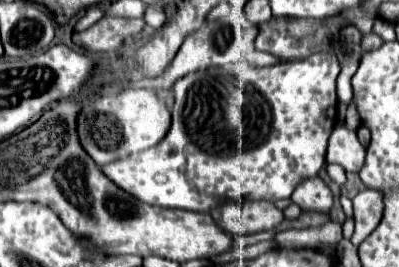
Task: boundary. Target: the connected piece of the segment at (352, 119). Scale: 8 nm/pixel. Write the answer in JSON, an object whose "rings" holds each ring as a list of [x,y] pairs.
{"rings":[[[351,102],[351,106],[349,106],[349,110],[347,110],[347,118],[345,118],[345,126],[349,128],[349,130],[359,130],[359,126],[361,126],[361,120],[359,120],[359,114],[357,114],[357,110],[355,110],[355,102]]]}

